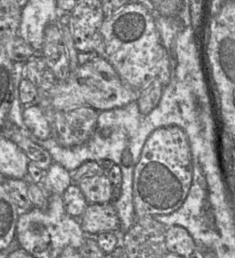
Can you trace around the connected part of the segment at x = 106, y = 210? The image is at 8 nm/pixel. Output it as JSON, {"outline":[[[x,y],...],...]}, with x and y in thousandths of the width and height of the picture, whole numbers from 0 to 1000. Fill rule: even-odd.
{"outline":[[[481,783],[443,791],[374,791],[336,853],[349,891],[370,915],[438,899],[502,899],[511,853]]]}

